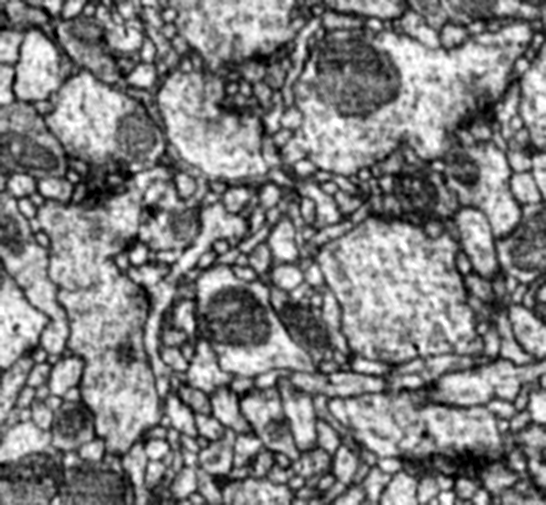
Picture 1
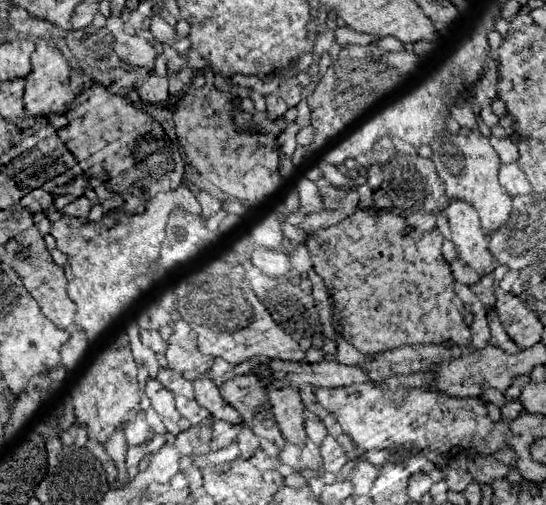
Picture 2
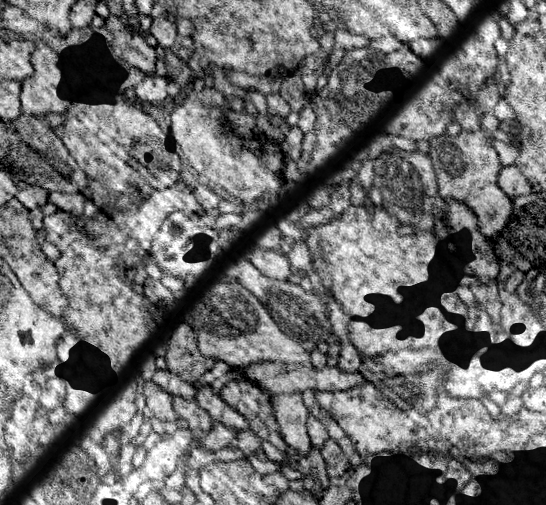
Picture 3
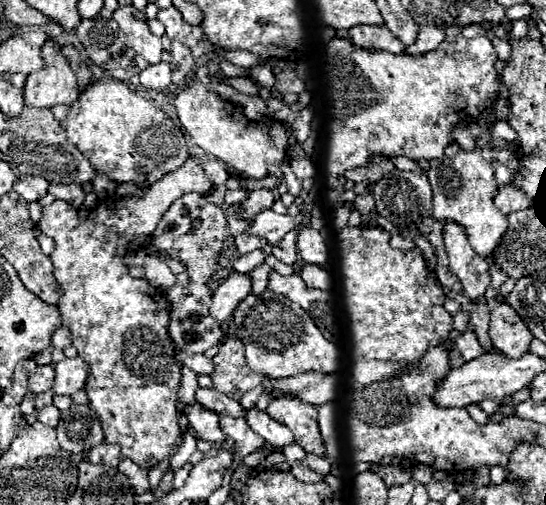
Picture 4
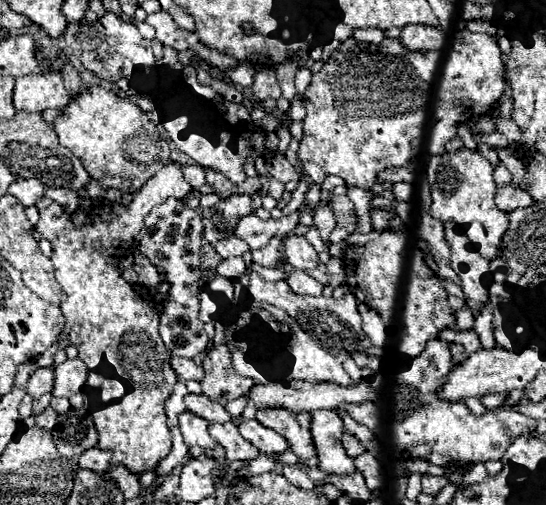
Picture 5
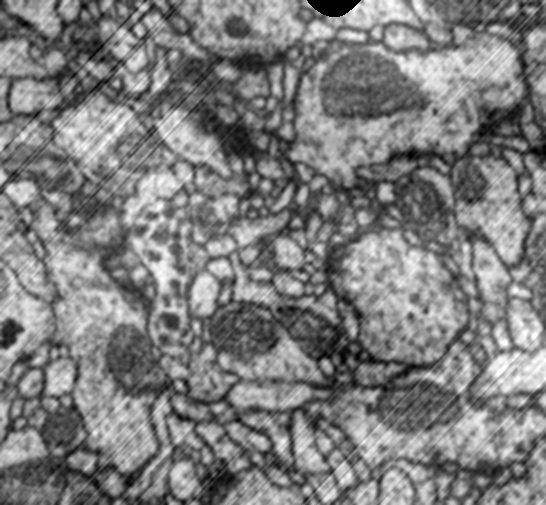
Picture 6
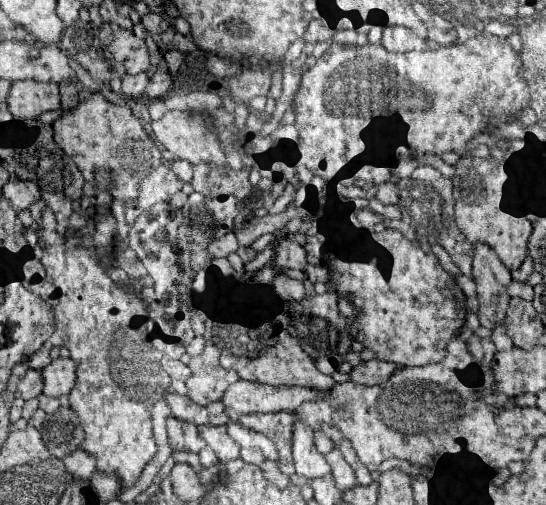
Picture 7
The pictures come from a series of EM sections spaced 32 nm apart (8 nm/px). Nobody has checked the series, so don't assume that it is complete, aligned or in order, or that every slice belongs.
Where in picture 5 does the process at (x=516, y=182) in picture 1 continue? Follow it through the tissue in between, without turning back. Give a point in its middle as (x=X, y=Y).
(x=509, y=199)

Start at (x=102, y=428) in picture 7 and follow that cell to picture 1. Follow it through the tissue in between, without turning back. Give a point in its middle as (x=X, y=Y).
(x=106, y=312)

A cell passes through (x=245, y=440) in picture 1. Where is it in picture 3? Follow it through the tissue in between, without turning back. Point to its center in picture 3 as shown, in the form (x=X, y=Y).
(x=217, y=440)

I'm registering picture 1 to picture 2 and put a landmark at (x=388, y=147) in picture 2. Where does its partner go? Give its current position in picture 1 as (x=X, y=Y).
(x=402, y=160)

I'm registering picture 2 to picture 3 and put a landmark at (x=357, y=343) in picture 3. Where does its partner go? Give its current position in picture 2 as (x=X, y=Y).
(x=353, y=339)

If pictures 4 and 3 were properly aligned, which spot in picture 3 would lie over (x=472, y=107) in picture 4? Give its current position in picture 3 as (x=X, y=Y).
(x=476, y=86)

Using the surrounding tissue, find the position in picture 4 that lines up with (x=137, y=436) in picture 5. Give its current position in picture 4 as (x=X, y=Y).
(x=144, y=433)

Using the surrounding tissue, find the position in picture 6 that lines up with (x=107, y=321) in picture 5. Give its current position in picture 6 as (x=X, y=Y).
(x=98, y=320)

